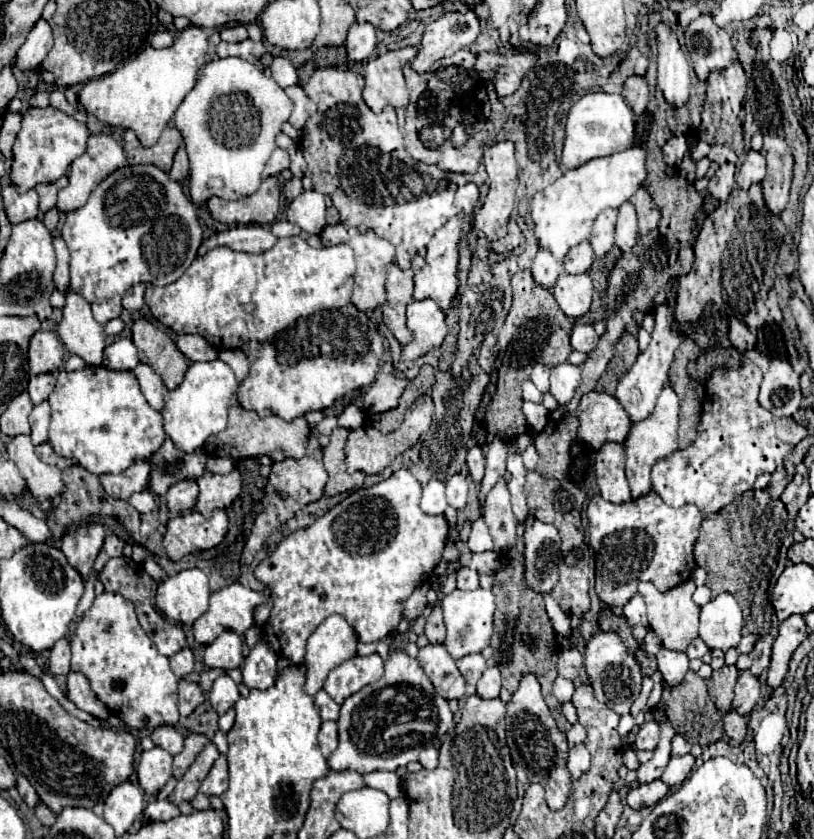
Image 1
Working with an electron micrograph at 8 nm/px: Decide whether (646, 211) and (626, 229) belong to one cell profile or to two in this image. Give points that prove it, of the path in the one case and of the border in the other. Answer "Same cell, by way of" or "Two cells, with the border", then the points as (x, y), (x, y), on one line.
Two cells, with the border (630, 201), (635, 206), (636, 214), (639, 219), (638, 225), (641, 238)

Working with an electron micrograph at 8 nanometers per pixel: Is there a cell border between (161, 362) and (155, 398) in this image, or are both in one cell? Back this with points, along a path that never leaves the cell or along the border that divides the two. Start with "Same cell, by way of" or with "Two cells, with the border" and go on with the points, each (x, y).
Two cells, with the border (140, 362), (147, 363), (147, 365), (150, 365), (161, 376), (161, 379), (163, 379), (163, 383), (165, 383), (165, 387), (167, 387), (168, 390)

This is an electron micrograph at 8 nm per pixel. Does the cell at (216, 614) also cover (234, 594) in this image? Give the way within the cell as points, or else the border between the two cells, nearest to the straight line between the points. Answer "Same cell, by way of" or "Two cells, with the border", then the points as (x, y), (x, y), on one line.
Same cell, by way of (224, 604)

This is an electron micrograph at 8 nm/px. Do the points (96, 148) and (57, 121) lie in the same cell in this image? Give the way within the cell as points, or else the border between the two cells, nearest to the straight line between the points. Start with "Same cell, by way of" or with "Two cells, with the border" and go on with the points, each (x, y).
Two cells, with the border (66, 176), (71, 163), (77, 157), (83, 156), (87, 150), (90, 134)

